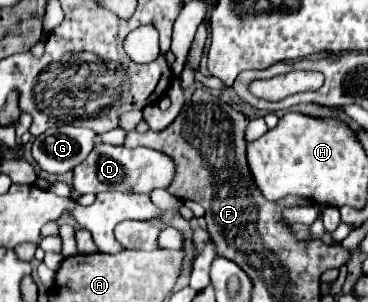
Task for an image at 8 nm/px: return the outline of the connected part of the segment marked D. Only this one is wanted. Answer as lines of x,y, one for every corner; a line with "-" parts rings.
97,144
93,152
73,170
73,190
77,194
87,192
103,192
103,190
119,190
119,192
137,192
151,194
155,188
167,190
175,178
175,162
157,150
151,148
125,148
125,146
109,146

